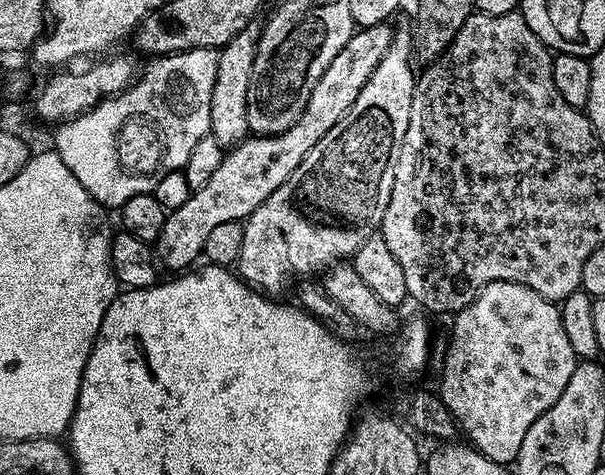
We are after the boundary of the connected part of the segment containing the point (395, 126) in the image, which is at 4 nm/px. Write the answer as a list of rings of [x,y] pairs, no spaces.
[[[394,29],[393,39],[387,52],[383,52],[383,58],[379,60],[379,64],[371,72],[371,78],[367,80],[367,84],[363,84],[363,92],[359,92],[359,96],[355,96],[355,104],[351,104],[351,108],[347,108],[345,115],[303,156],[302,162],[291,172],[287,180],[283,181],[283,184],[279,184],[279,188],[275,188],[275,192],[271,192],[271,196],[267,196],[267,200],[263,200],[263,204],[259,204],[259,208],[255,208],[255,212],[251,212],[249,218],[244,219],[243,244],[239,248],[235,270],[239,277],[249,283],[253,289],[260,290],[269,296],[280,295],[277,293],[285,285],[288,284],[289,286],[298,276],[317,276],[328,270],[329,267],[336,266],[342,260],[352,259],[353,253],[359,248],[359,244],[363,244],[363,240],[367,236],[378,233],[383,220],[383,212],[387,212],[387,200],[391,200],[391,184],[395,184],[395,164],[399,160],[399,148],[403,144],[403,132],[407,132],[407,120],[411,116],[411,100],[415,85],[414,58],[412,33],[408,29]]]

